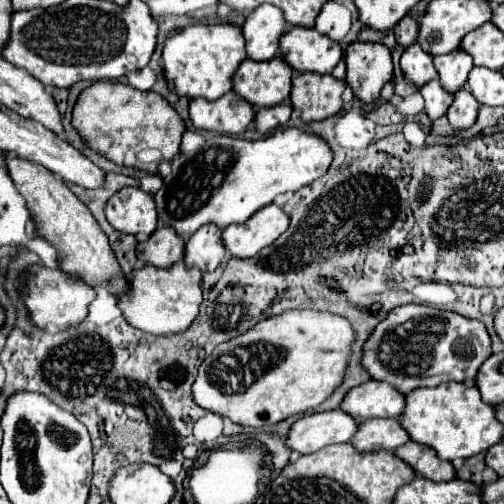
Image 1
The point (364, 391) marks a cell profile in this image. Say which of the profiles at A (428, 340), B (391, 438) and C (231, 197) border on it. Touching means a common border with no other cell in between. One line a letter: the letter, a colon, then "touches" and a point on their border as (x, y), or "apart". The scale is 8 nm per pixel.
A: touches (390, 384)
B: touches (380, 416)
C: apart

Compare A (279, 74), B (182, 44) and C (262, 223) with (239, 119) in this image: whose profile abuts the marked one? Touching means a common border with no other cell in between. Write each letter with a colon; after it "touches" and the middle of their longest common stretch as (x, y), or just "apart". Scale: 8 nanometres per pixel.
A: touches (243, 99)
B: touches (211, 99)
C: apart

